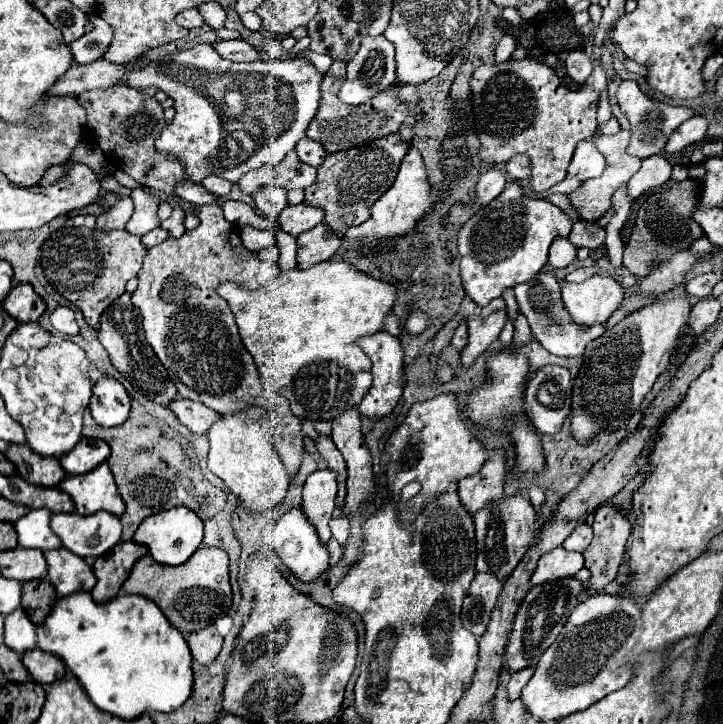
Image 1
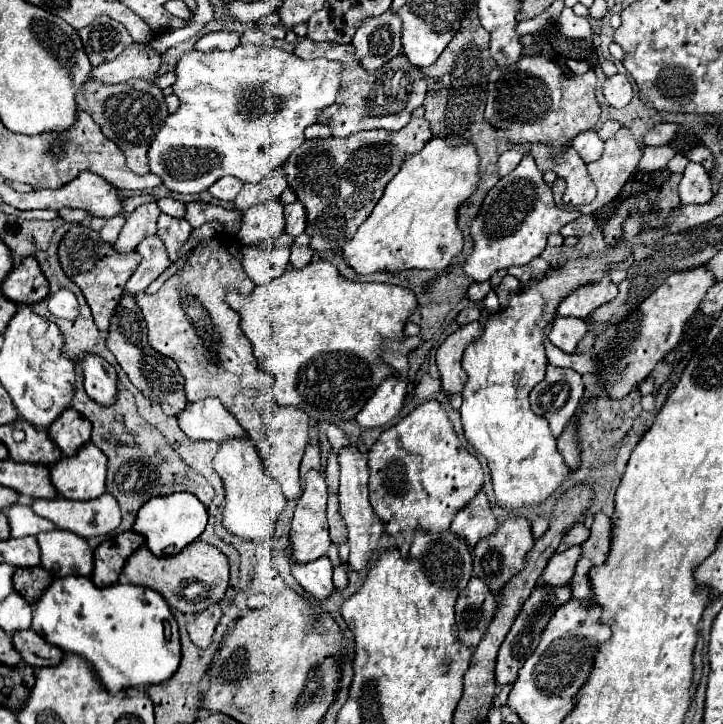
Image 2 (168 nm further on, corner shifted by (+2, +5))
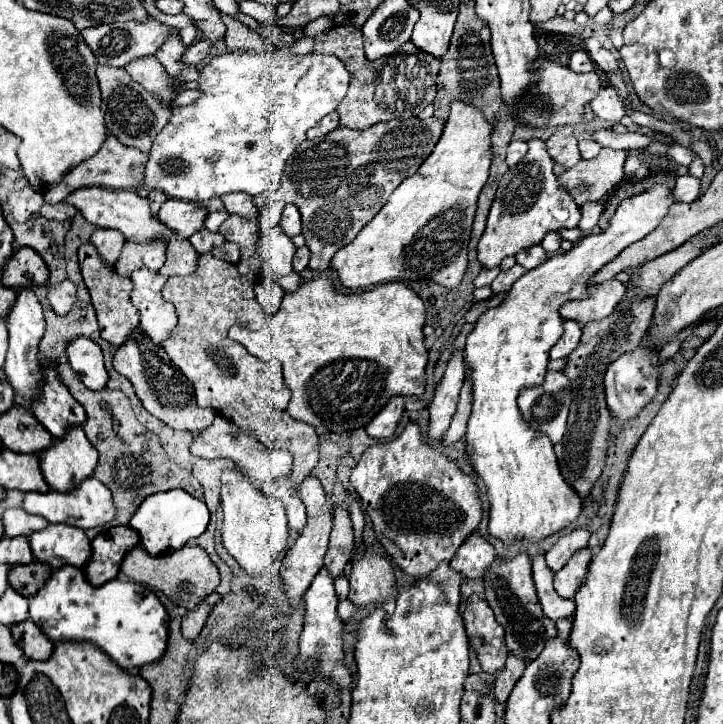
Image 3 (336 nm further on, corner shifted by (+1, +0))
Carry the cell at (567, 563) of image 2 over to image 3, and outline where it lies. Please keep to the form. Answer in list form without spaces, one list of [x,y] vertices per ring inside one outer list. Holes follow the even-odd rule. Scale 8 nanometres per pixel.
[[[583,548],[579,552],[575,552],[567,564],[555,572],[555,592],[561,598],[573,598],[577,588],[583,584],[585,576],[587,576],[587,566],[593,558],[591,548]]]

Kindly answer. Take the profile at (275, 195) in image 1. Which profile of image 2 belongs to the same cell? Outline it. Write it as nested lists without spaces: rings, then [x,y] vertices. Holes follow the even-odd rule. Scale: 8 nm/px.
[[[274,199],[252,207],[242,217],[242,227],[238,231],[238,241],[244,245],[274,243],[284,233],[284,205]]]

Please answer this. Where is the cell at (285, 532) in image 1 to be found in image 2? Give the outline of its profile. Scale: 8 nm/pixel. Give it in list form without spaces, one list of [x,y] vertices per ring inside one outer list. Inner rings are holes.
[[[328,557],[316,559],[316,563],[296,565],[292,563],[292,575],[296,581],[318,601],[326,601],[334,593],[332,585],[332,563]]]

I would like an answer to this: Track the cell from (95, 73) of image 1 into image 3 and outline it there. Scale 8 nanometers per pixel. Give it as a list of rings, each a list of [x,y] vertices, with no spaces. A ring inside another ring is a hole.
[[[155,56],[133,60],[125,66],[125,70],[129,70],[133,80],[137,80],[145,90],[157,94],[165,104],[171,104],[173,98],[183,90],[181,82],[169,78],[163,64]]]

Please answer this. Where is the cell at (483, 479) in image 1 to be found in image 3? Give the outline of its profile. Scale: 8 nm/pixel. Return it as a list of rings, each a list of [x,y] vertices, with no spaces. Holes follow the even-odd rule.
[[[477,530],[471,532],[461,548],[457,548],[451,568],[461,572],[465,578],[481,578],[485,568],[495,560],[495,548]]]

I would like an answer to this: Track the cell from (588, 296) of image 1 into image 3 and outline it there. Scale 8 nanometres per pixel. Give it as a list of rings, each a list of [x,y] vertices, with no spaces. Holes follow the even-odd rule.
[[[613,278],[609,282],[597,284],[591,290],[591,298],[577,300],[577,302],[565,302],[559,314],[563,320],[575,320],[579,324],[601,320],[613,312],[613,308],[617,306],[623,294],[625,294],[625,284]]]

